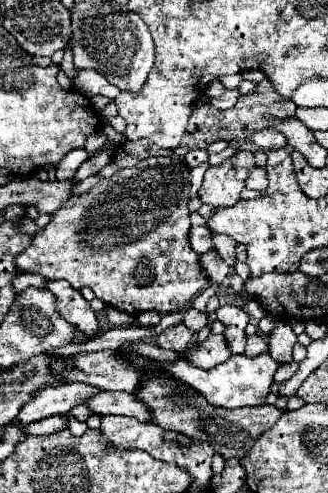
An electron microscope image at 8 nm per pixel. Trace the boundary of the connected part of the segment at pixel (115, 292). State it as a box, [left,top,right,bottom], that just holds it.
[16,156,208,316]

